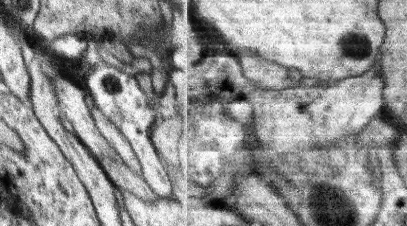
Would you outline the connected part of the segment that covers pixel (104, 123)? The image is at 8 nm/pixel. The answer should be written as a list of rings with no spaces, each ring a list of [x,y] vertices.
[[[85,90],[85,100],[90,106],[91,116],[94,123],[97,125],[99,132],[107,139],[107,142],[115,148],[115,151],[119,153],[121,160],[136,174],[141,174],[142,168],[140,162],[133,152],[130,142],[121,134],[121,131],[117,129],[107,117],[103,114],[103,111],[95,105],[93,97]]]

